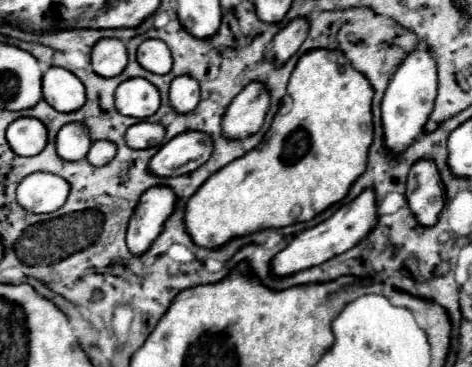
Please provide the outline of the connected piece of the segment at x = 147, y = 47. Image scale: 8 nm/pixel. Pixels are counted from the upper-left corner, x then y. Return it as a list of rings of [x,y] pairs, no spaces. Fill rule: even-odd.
[[[145,40],[137,48],[139,64],[153,74],[167,74],[173,66],[169,46],[163,40]]]

